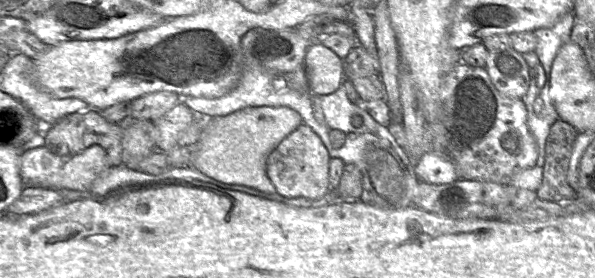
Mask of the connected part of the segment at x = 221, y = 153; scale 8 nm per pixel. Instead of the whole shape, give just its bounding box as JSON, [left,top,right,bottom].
[190,106,302,194]

